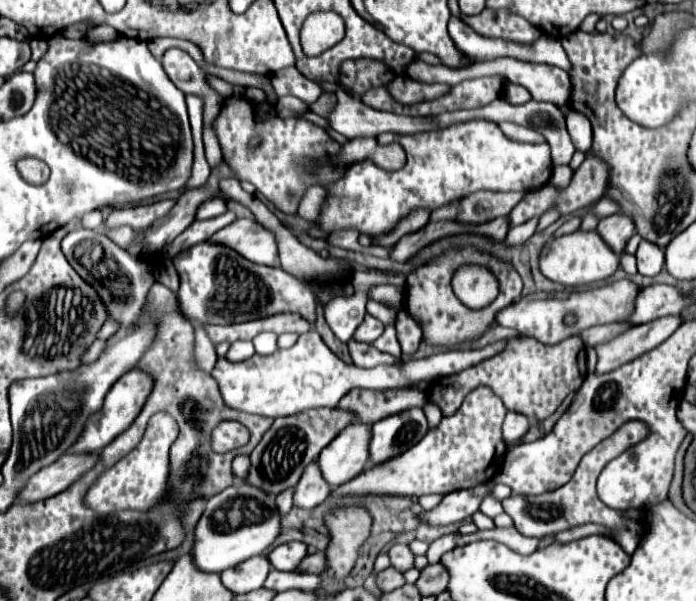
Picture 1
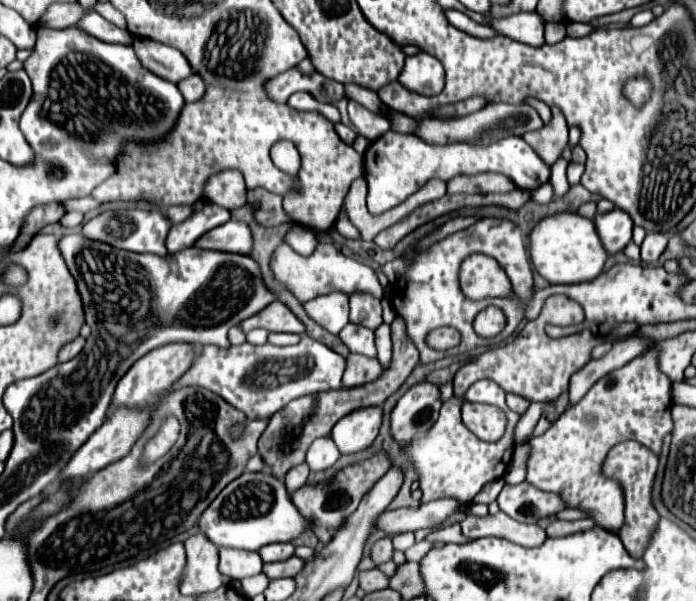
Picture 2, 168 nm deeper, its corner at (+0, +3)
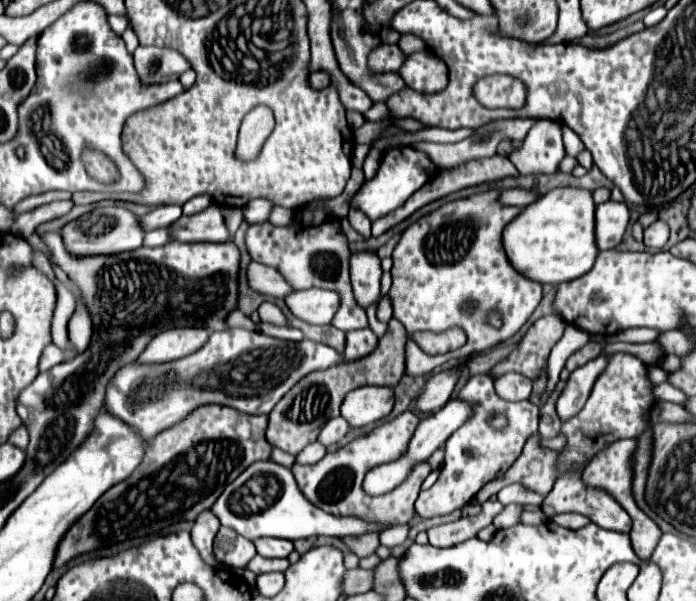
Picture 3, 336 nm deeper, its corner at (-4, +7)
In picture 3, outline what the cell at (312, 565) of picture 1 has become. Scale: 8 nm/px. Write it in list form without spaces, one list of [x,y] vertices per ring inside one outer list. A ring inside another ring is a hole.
[[[256,555],[246,565],[246,569],[260,575],[260,573],[270,573],[270,571],[284,571],[284,569],[288,569],[288,565],[290,565],[288,559],[264,559],[264,557]]]

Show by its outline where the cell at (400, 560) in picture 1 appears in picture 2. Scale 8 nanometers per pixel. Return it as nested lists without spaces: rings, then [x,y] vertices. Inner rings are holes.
[[[384,537],[380,539],[374,547],[372,547],[372,559],[376,565],[382,565],[386,561],[392,561],[392,553],[394,553],[394,545],[392,545],[392,539],[390,537]]]

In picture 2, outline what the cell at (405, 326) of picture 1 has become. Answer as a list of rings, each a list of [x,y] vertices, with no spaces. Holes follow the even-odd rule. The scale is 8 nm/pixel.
[[[396,317],[392,323],[392,343],[394,343],[394,355],[392,355],[392,365],[390,369],[384,371],[384,377],[380,377],[380,381],[374,381],[374,385],[366,385],[364,389],[338,389],[336,393],[318,393],[316,397],[300,397],[292,403],[288,403],[284,409],[280,409],[278,413],[274,413],[270,417],[270,423],[266,427],[266,431],[262,433],[260,441],[258,441],[258,453],[266,463],[266,471],[284,481],[284,475],[304,463],[306,451],[310,447],[310,443],[318,437],[326,437],[330,435],[332,427],[346,417],[348,413],[356,411],[356,409],[364,409],[364,407],[376,407],[382,405],[394,391],[398,391],[398,387],[406,381],[406,377],[410,375],[410,371],[418,365],[420,355],[416,345],[412,343],[412,339],[406,333],[406,321],[402,317]]]

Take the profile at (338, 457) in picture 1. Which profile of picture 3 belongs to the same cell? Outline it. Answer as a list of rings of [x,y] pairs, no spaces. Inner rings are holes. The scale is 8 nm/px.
[[[360,387],[350,391],[342,403],[342,417],[350,427],[364,427],[376,419],[386,417],[394,405],[394,391],[390,387]]]

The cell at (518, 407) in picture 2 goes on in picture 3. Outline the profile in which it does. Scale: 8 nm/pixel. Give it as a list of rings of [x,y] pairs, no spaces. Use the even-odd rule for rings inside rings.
[[[504,373],[494,379],[496,395],[506,401],[524,401],[532,393],[532,381],[520,373]]]

